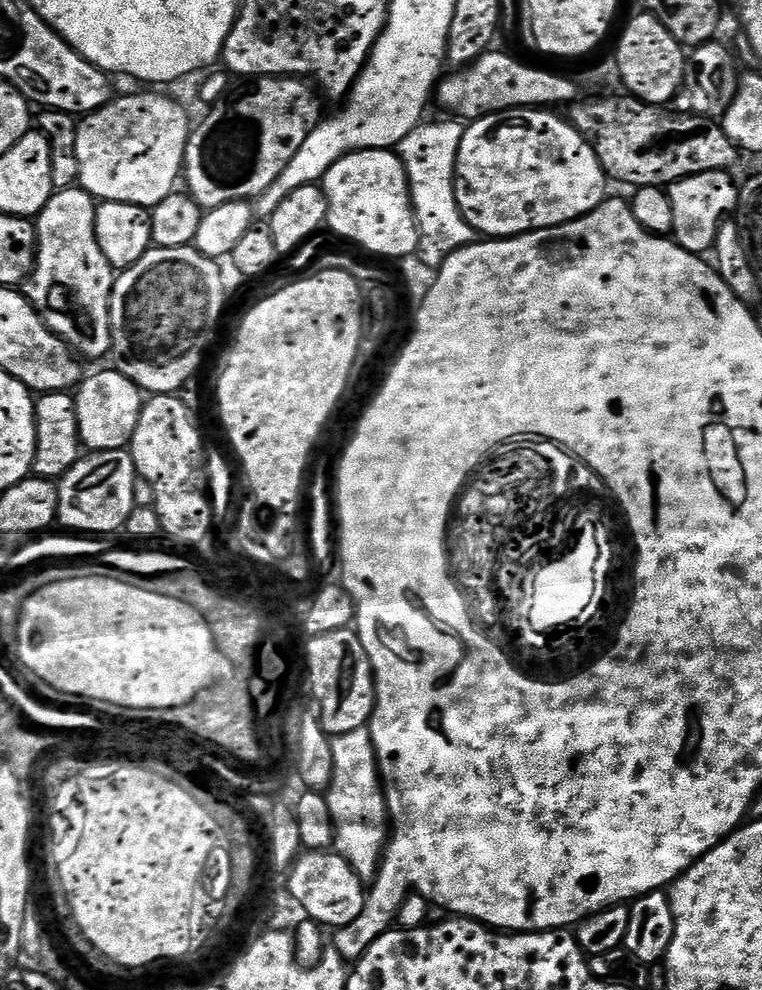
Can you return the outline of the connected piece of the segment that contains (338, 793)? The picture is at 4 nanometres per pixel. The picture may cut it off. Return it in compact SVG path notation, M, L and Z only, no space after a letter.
M362 727L335 737L332 740L332 753L334 754L334 778L326 795L332 815L332 825L336 831L334 848L339 852L340 857L360 875L361 880L371 882L375 880L380 862L384 859L384 849L390 835L388 804L384 800L384 785L380 779L380 768L376 765L376 751L371 731L367 727Z

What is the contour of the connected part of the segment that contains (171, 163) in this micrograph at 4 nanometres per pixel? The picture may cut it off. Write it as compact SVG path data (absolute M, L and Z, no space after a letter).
M144 90L148 92L136 92L133 96L120 96L108 101L106 106L102 106L97 112L91 112L85 115L83 119L76 125L76 133L78 134L78 166L80 167L79 187L95 198L97 201L103 202L113 200L114 202L130 202L137 204L149 210L155 208L158 202L162 202L167 196L171 196L177 187L178 181L182 176L184 166L184 155L188 149L188 138L190 129L188 127L188 109L184 104L180 105L178 101L171 100L168 96L159 96L159 91Z

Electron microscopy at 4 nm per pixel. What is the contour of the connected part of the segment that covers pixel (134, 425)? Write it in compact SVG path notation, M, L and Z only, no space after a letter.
M109 370L96 372L93 376L85 375L75 389L76 413L78 414L78 434L81 445L88 452L105 452L106 450L127 449L134 438L134 430L138 430L138 418L144 409L145 393L126 374Z

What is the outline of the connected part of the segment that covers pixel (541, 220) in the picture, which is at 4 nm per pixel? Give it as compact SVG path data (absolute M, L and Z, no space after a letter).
M512 108L503 114L483 116L482 119L471 121L465 127L462 146L458 146L458 158L456 159L456 197L466 222L470 227L476 229L481 237L507 238L521 236L527 232L537 232L543 228L562 226L566 222L590 214L605 200L604 184L606 185L606 177L604 167L598 162L598 154L594 154L590 142L586 142L586 138L582 138L582 134L578 134L578 130L573 124L569 124L563 115L555 116L552 112L555 111L538 108Z

